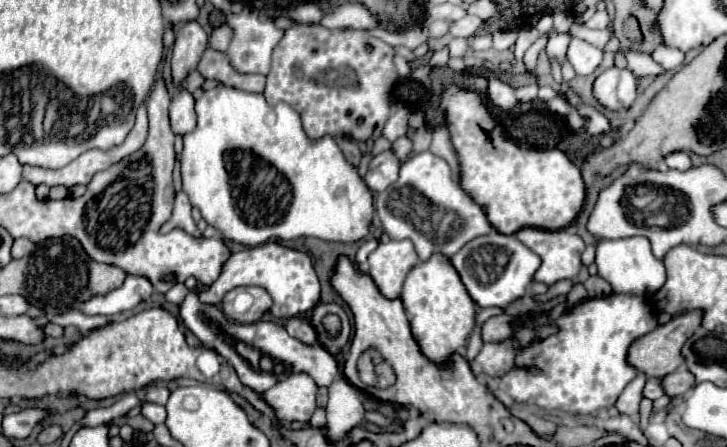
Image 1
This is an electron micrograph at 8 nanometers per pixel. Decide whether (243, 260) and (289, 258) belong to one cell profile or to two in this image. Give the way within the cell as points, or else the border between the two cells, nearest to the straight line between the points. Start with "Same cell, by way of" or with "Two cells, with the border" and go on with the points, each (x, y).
Same cell, by way of (274, 267)

